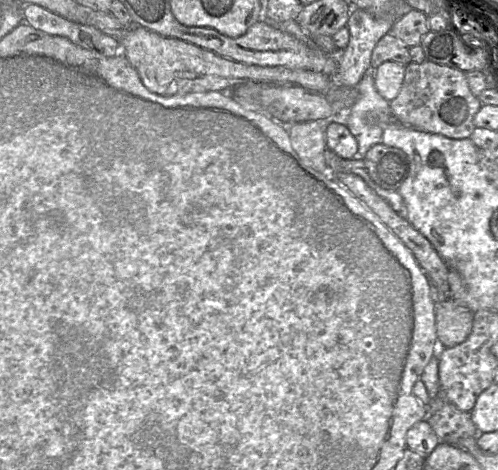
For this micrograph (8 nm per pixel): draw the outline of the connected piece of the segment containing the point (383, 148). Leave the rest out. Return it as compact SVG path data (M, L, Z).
M378 143L363 160L372 181L385 190L398 191L407 178L409 161L401 149Z

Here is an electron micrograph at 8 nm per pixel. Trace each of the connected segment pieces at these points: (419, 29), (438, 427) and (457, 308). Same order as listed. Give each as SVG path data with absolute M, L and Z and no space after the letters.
M412 9L394 22L389 33L411 47L419 45L429 30L427 15L422 11Z
M440 393L434 399L430 399L425 420L431 426L439 443L457 445L461 439L477 438L479 434L470 413L459 410Z
M453 299L436 305L436 334L438 347L449 348L464 342L471 333L474 313Z

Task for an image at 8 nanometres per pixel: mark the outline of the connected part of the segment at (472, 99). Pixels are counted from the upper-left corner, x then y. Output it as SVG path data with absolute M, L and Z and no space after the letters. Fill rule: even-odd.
M427 59L422 63L411 61L406 65L402 87L397 97L389 103L391 113L400 123L454 139L469 138L471 136L475 129L473 119L481 105L482 103L478 97L469 88L465 72Z

